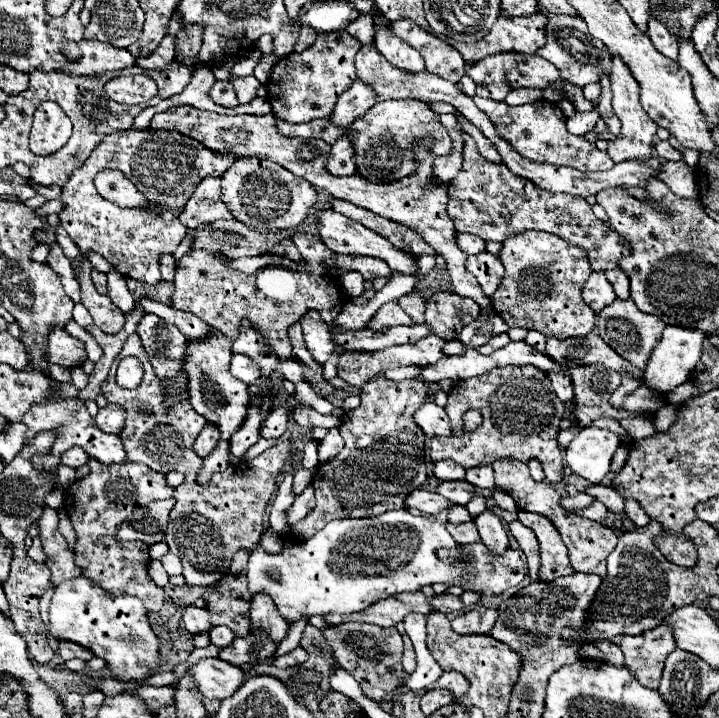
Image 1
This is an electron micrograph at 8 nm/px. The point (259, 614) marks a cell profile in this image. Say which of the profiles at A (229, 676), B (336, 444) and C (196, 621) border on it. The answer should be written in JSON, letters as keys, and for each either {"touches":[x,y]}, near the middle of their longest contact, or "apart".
{"A":"apart","B":"apart","C":"apart"}

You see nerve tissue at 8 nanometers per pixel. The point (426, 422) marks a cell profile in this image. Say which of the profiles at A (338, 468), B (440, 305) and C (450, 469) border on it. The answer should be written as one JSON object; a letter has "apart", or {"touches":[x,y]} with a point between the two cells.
{"A":{"touches":[413,416]},"B":"apart","C":"apart"}

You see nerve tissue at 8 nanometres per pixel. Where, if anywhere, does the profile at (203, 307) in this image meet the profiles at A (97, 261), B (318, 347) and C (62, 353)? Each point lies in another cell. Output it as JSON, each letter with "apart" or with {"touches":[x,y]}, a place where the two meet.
{"A":"apart","B":{"touches":[320,316]},"C":"apart"}

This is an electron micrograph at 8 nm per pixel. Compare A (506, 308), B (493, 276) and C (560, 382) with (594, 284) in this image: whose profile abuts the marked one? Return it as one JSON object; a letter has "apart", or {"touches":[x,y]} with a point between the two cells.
{"A":{"touches":[584,299]},"B":"apart","C":"apart"}

